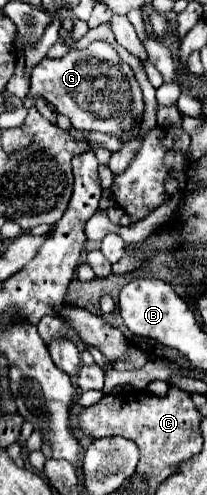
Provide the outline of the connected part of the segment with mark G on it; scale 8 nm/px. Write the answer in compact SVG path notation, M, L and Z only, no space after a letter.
M93 41L89 47L85 49L69 49L69 53L61 59L43 59L31 75L31 89L29 93L33 97L43 97L47 99L57 113L67 115L73 123L75 129L85 129L85 131L101 131L113 137L121 137L123 133L127 133L135 119L143 117L143 95L141 95L141 87L135 79L135 73L129 65L125 65L119 57L119 53L113 49L113 45L109 41Z

